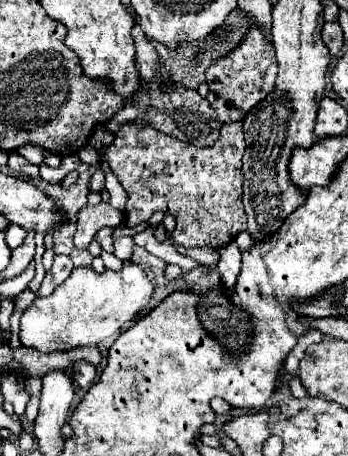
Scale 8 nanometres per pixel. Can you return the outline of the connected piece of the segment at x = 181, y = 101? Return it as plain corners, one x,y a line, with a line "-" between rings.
133,27
131,35
135,41
135,51
137,51
135,65
141,75
141,89
129,97
129,101
113,115
111,121
105,123
105,129
115,133
123,123
129,123
133,119
143,117
147,123
151,123
151,127
159,129
161,133
173,135
179,141
191,143
195,147
213,145
219,137
221,121
219,121
217,113
211,109
211,105
207,103
207,99
203,99
197,91
193,91
189,87
175,85
175,81
171,79
171,73
167,73
163,69
163,63
161,63
161,57
157,55
155,45
145,37
141,27

